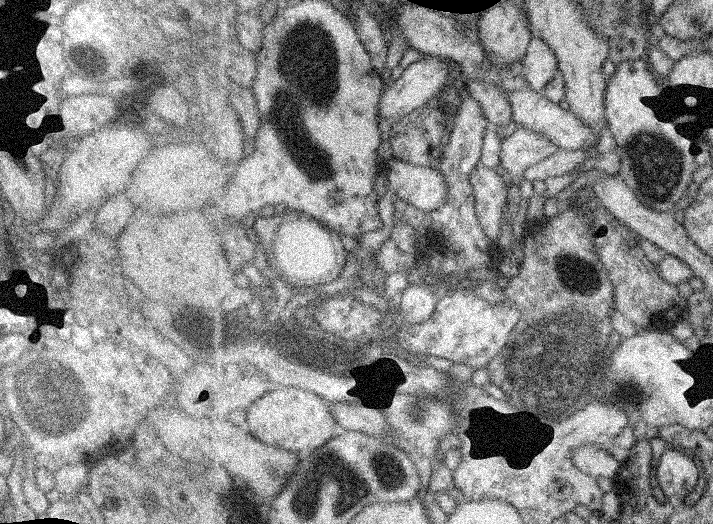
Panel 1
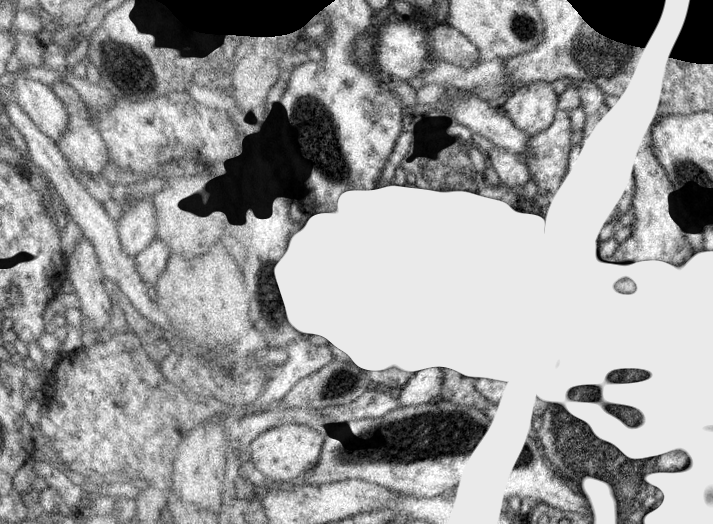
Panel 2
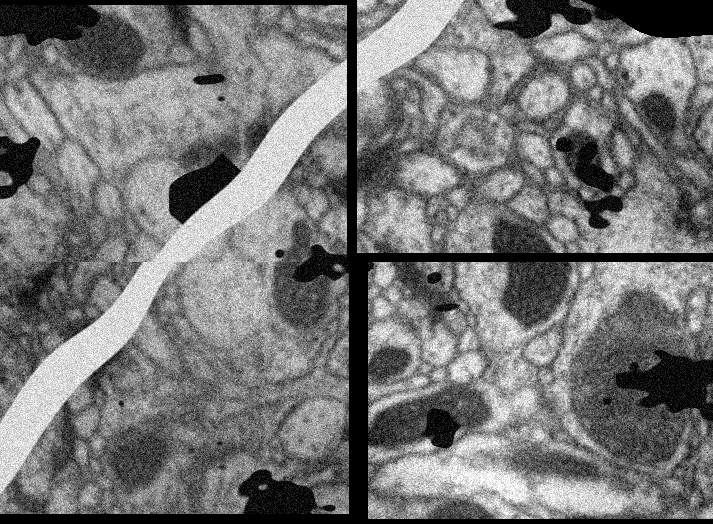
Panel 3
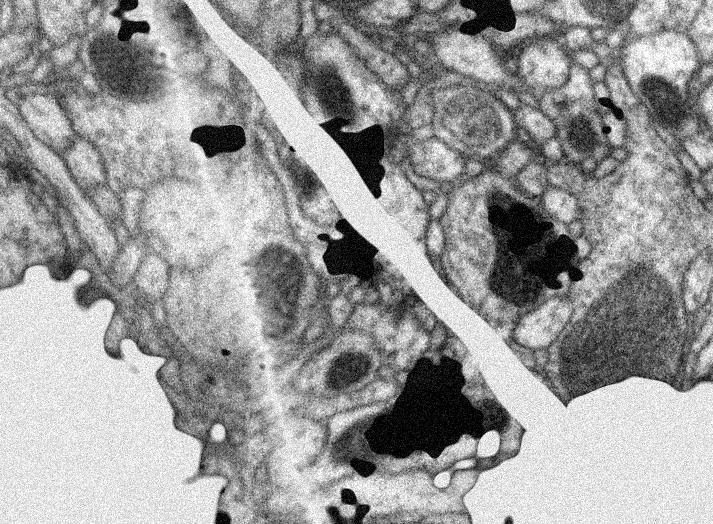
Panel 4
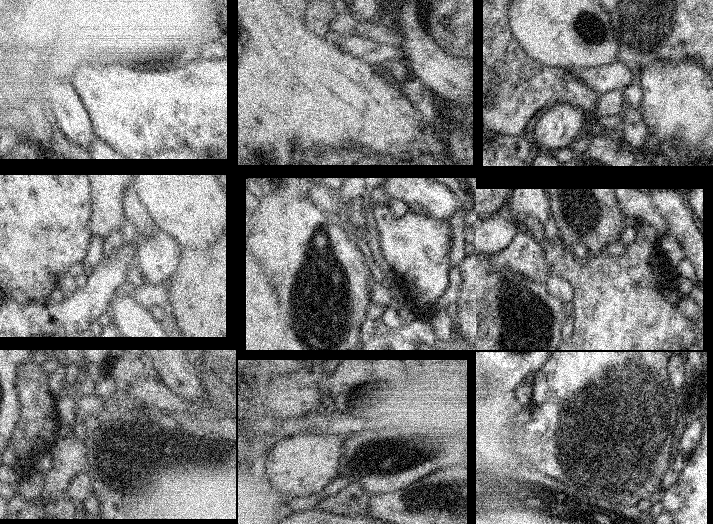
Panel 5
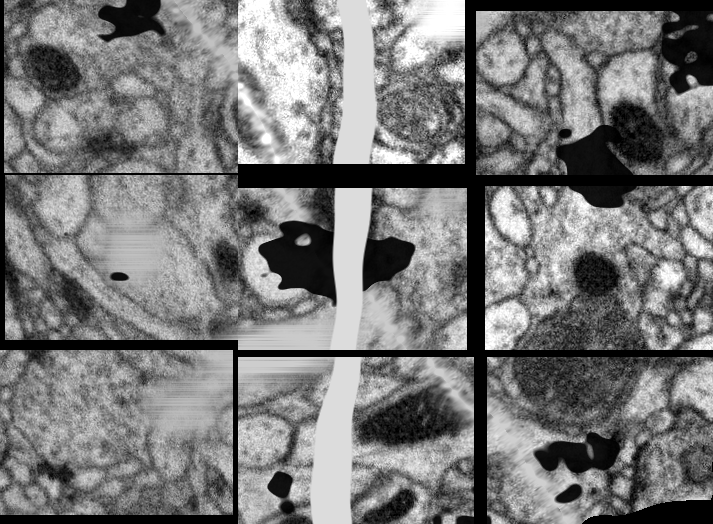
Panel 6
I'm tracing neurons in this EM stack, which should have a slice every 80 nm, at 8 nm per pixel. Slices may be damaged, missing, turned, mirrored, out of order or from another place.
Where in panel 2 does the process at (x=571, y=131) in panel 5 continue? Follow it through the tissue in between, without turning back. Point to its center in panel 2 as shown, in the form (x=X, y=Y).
(x=534, y=107)

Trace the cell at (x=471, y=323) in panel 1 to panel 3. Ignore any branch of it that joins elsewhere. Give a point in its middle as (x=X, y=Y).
(x=542, y=351)

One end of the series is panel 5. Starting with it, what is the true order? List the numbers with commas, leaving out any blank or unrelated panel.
5, 3, 4, 2, 6, 1

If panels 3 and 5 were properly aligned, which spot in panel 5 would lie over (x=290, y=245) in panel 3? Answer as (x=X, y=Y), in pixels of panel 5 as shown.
(x=310, y=246)

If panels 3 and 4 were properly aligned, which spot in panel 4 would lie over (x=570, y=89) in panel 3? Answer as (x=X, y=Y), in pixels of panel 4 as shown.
(x=565, y=70)

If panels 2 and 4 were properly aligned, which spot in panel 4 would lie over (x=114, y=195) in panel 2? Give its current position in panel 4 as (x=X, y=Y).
(x=111, y=199)

